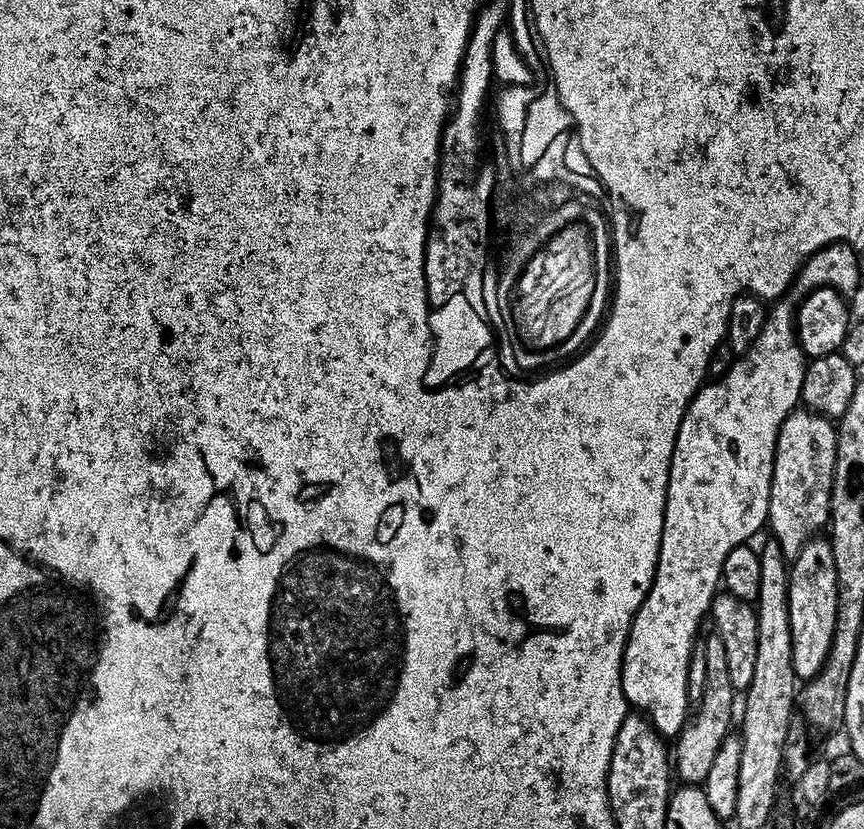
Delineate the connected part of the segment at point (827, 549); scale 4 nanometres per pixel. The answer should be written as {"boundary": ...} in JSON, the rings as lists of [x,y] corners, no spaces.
{"boundary":[[[813,538],[791,561],[788,573],[788,609],[790,610],[790,634],[794,646],[794,670],[801,681],[815,678],[828,657],[830,642],[834,638],[836,607],[838,606],[838,574],[834,566],[834,550],[831,539]]]}

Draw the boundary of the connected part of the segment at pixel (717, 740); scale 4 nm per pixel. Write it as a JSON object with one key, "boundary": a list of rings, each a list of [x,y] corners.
{"boundary":[[[715,634],[709,635],[709,640],[703,641],[702,647],[706,654],[706,690],[702,690],[702,698],[695,705],[684,729],[674,740],[674,776],[684,786],[703,785],[722,742],[733,731],[734,713],[738,708],[738,693],[730,682],[722,638]]]}

